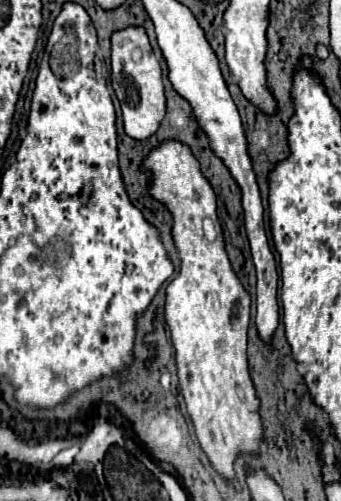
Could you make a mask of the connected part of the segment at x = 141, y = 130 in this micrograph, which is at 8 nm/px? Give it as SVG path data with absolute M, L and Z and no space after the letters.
M129 25L111 35L111 87L121 103L125 133L133 139L147 139L157 129L165 115L165 93L161 65L153 55L143 27Z

